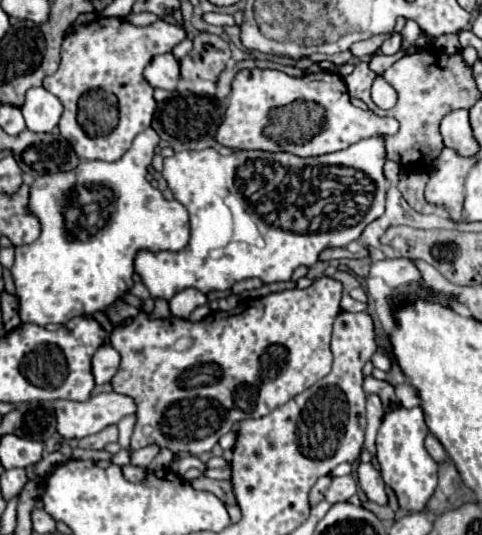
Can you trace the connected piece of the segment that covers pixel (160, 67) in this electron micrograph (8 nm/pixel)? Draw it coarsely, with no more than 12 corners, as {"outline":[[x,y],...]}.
{"outline":[[157,55],[145,67],[151,87],[175,91],[179,61],[171,55]]}

